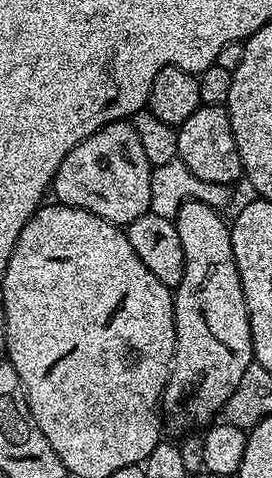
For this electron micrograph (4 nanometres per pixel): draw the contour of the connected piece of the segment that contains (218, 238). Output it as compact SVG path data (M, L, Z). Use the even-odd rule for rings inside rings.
M188 200L175 214L178 239L182 241L184 273L182 282L174 290L174 311L176 313L176 349L172 355L172 366L168 370L168 385L162 397L162 416L172 428L196 430L199 424L208 426L223 413L224 403L234 394L242 374L254 363L252 355L252 331L248 321L248 307L234 262L234 246L229 221L223 220L215 208L206 202Z

